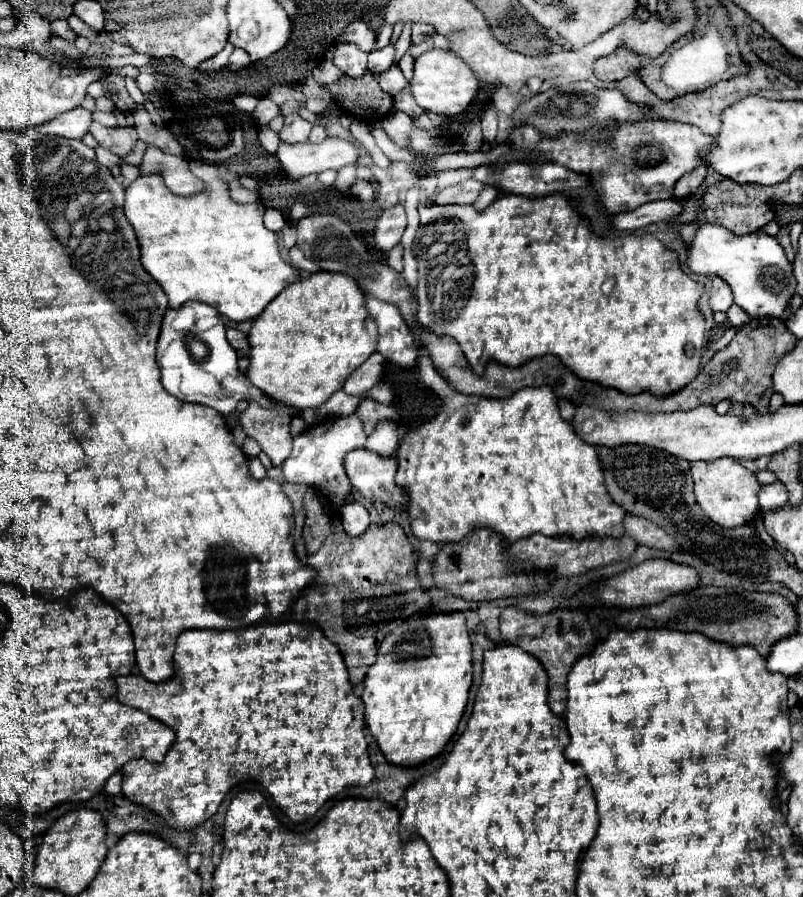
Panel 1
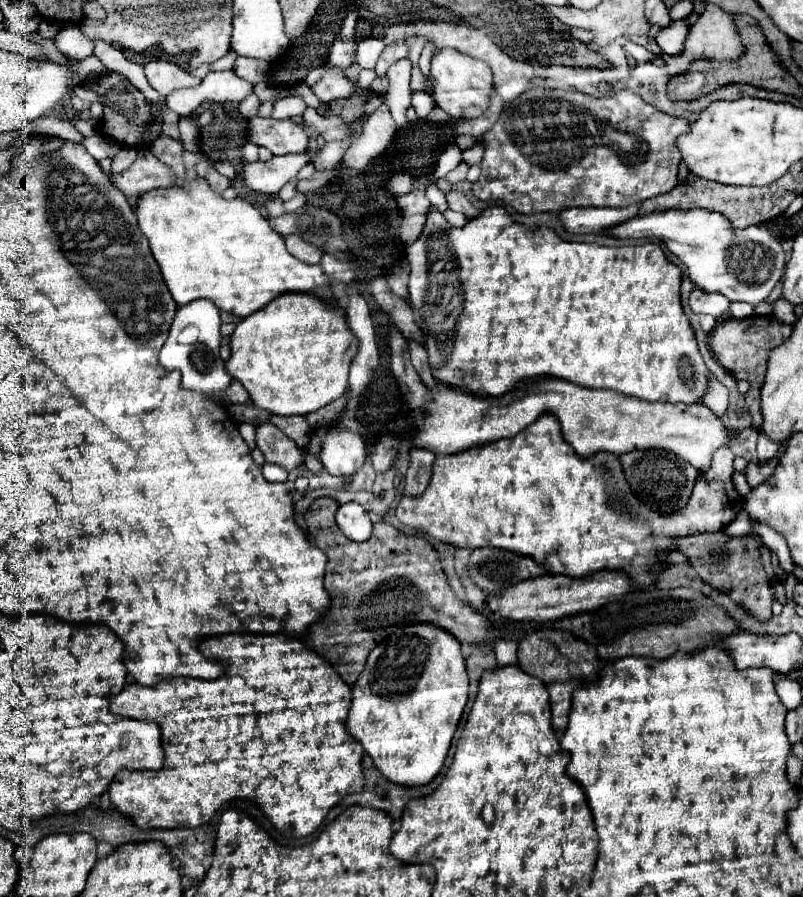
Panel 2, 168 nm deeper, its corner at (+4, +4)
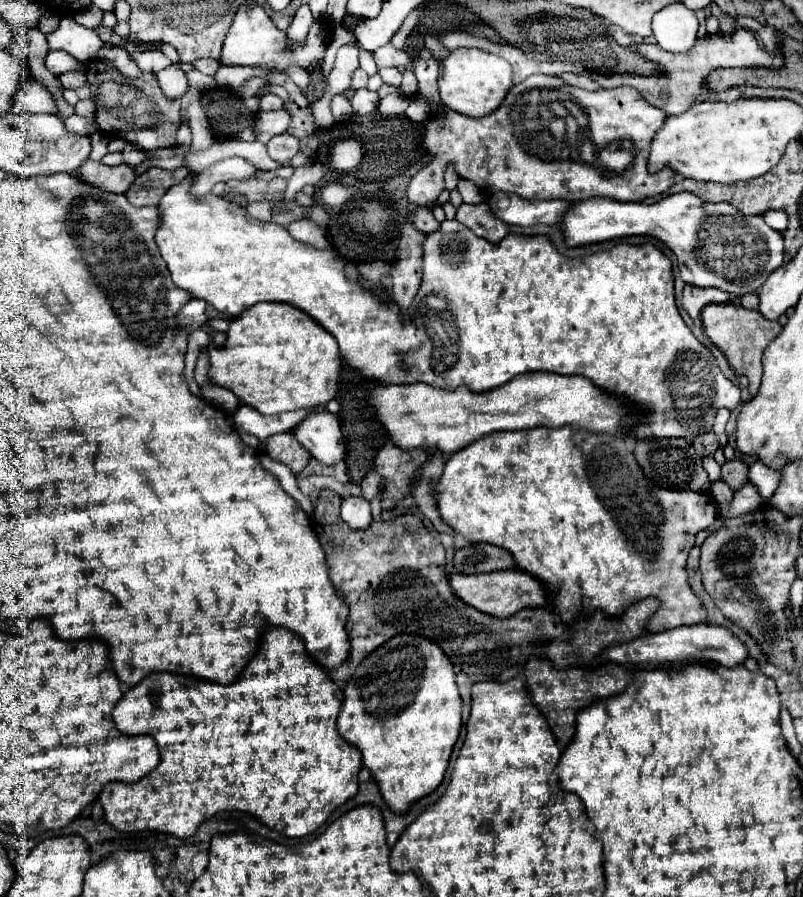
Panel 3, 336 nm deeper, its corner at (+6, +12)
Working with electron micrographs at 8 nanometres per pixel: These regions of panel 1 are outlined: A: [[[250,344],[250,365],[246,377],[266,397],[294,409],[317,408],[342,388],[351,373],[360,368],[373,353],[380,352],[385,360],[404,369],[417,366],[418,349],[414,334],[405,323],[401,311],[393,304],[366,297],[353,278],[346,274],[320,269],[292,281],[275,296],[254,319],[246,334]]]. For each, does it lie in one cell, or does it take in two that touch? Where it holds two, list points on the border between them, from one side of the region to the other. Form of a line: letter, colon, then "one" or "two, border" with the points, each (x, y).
A: two, border (366, 297), (365, 308), (377, 327), (376, 350)

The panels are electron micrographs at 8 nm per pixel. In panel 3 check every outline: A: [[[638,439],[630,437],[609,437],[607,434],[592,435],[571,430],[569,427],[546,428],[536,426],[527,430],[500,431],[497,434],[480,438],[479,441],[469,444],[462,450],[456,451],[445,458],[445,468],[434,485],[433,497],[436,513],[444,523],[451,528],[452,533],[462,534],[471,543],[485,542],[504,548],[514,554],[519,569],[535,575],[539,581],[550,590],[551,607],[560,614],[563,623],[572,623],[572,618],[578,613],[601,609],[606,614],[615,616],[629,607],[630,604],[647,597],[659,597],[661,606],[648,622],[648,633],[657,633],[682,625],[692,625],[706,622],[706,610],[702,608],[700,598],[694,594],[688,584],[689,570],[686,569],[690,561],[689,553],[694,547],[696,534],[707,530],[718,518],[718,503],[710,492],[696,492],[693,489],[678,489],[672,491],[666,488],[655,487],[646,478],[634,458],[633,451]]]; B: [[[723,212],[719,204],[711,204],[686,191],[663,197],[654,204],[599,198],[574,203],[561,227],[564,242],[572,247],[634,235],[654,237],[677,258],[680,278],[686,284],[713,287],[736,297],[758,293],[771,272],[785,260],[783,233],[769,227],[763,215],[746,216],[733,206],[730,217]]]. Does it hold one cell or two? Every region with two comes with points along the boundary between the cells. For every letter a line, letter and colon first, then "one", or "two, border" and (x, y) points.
A: one
B: one

